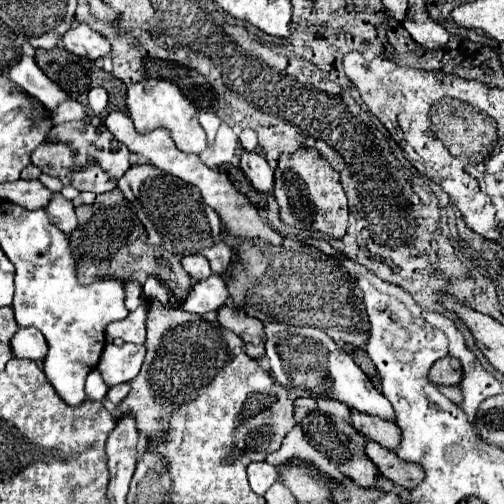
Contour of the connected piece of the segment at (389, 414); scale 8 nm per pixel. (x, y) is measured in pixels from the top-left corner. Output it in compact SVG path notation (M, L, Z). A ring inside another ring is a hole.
M266 322L264 334L266 334L266 356L270 360L272 376L284 388L288 388L292 398L328 396L344 402L354 410L382 418L394 418L390 402L382 396L382 392L378 392L372 386L368 376L326 332L316 330L312 326L288 326L278 322Z

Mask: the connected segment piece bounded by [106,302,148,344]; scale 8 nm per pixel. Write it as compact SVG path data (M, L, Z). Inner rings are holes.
M142 302L124 320L108 324L106 340L112 342L114 338L122 338L124 342L130 342L130 344L144 344L144 340L146 340L146 326L144 326L146 308L148 308L148 302Z

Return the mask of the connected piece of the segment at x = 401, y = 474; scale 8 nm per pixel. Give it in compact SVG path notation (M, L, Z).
M372 440L366 444L366 454L386 478L402 488L412 490L416 488L416 484L420 484L420 480L424 480L424 468L420 468L420 464L408 464L406 460L400 460L394 452L380 448L380 444Z

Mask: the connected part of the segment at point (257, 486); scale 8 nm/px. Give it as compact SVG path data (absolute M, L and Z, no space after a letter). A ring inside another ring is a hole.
M254 462L248 466L248 480L250 488L258 494L264 496L264 492L272 486L272 482L278 478L278 468L268 464L268 462Z

